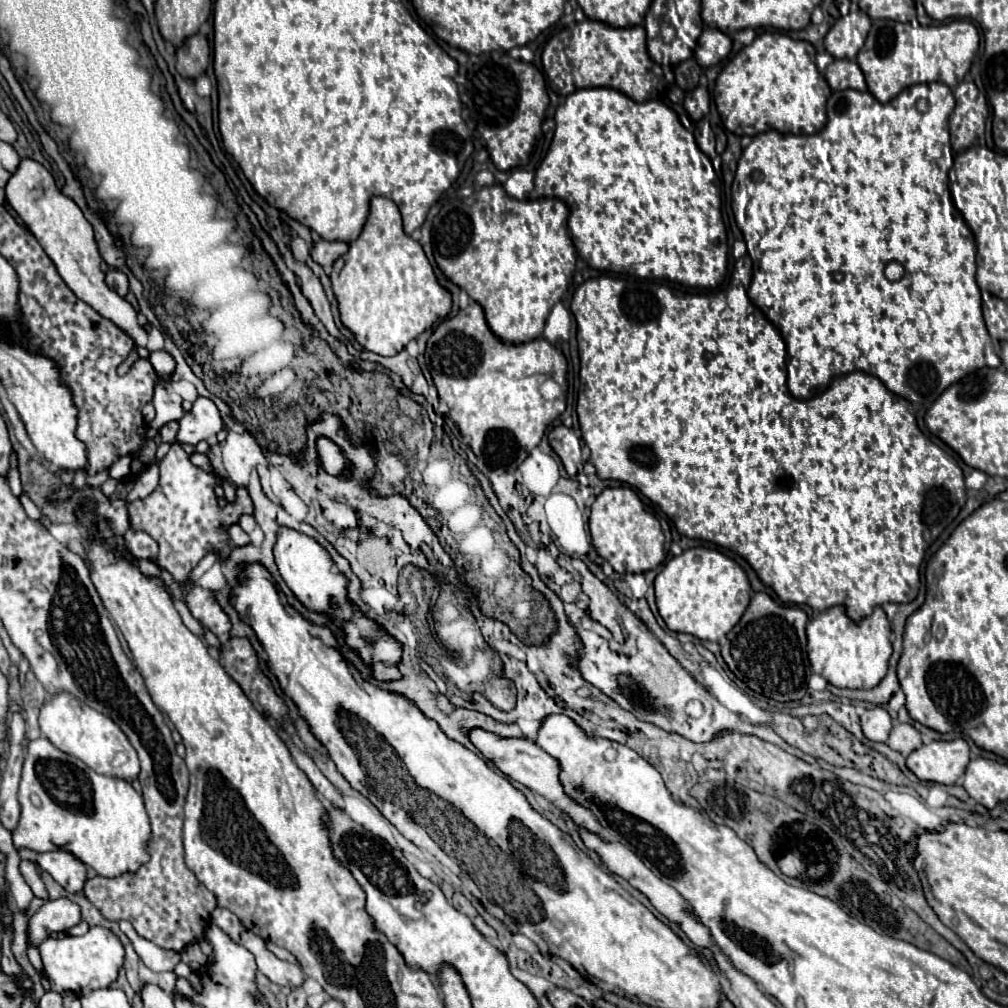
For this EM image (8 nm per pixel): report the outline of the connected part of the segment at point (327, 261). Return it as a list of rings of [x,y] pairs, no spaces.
[[[321,239],[321,241],[317,241],[317,243],[313,245],[311,257],[313,257],[315,263],[319,263],[319,265],[323,265],[323,267],[329,267],[329,265],[333,265],[343,253],[347,253],[347,249],[349,249],[349,245],[343,243],[343,241],[325,241],[325,239]]]

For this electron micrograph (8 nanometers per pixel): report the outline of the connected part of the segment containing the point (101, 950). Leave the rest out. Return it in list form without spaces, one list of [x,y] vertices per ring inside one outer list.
[[[91,927],[85,935],[73,937],[49,937],[39,945],[39,953],[43,959],[43,967],[51,979],[53,991],[61,995],[85,995],[89,991],[109,987],[111,981],[117,979],[117,971],[123,965],[125,949],[119,939],[103,927]]]

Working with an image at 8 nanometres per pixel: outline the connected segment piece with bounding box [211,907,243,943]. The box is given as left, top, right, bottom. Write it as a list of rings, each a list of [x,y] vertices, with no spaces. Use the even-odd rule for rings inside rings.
[[[217,907],[211,915],[211,923],[215,923],[223,933],[227,933],[235,943],[239,943],[241,939],[241,931],[243,931],[243,925],[241,921],[229,911],[229,909],[221,909]]]

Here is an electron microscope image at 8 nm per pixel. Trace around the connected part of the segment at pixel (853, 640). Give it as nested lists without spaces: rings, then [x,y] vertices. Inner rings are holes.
[[[843,605],[829,607],[823,613],[817,613],[807,625],[807,655],[811,669],[825,677],[835,687],[849,689],[871,689],[887,673],[887,663],[891,657],[891,623],[881,607],[875,607],[871,615],[863,617],[859,623],[847,617]],[[861,639],[877,639],[863,643]]]

